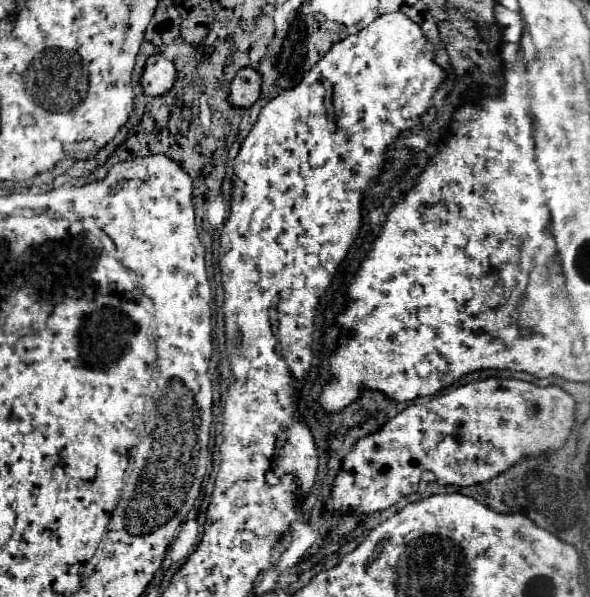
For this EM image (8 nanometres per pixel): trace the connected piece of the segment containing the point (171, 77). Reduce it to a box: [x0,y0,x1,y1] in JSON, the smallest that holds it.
[141,54,177,96]

